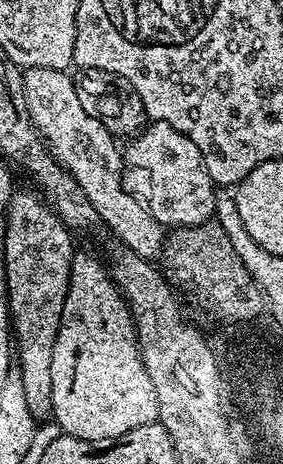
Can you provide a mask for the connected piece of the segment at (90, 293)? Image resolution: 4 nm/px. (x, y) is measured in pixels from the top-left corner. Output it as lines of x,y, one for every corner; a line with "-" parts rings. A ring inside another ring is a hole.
75,252
72,259
72,271
70,272
70,286
68,295
64,299
64,311
62,322
56,335
56,343
52,347
52,421
59,425
61,432
67,437
84,439
85,441
114,441
120,435
128,431
136,431
136,427
153,425
158,419
158,404
156,403
156,387
152,387
152,379
148,379
148,371
142,362
142,352
138,350
138,332
134,326
134,317
130,314
130,308
126,298
118,289
113,276
108,268
107,262
102,261
94,253

